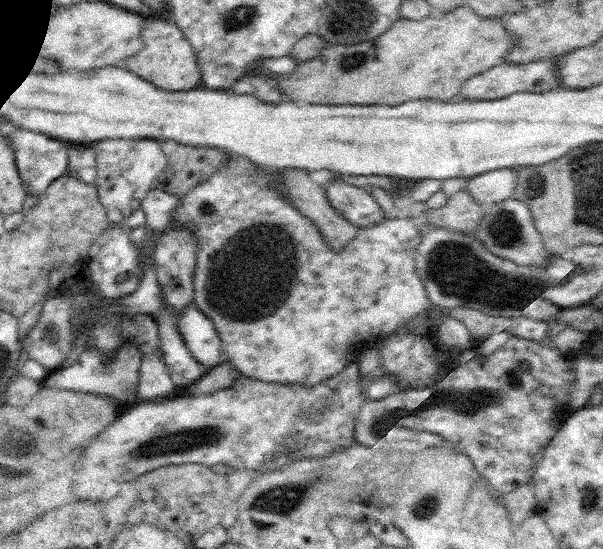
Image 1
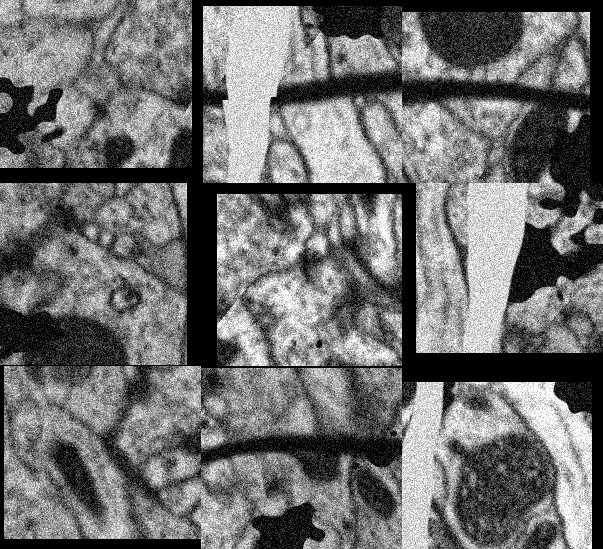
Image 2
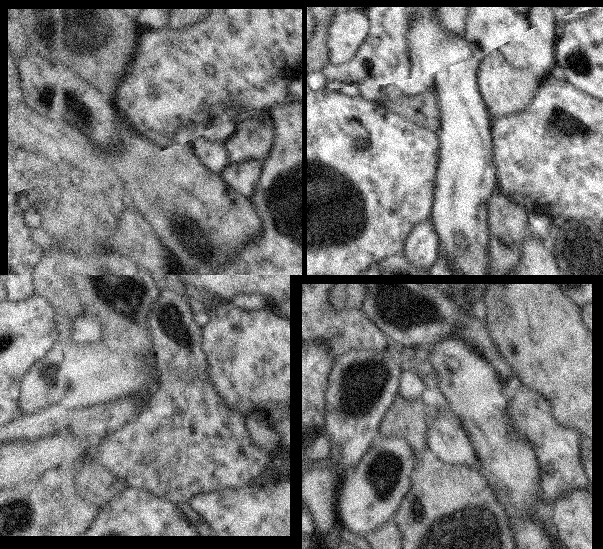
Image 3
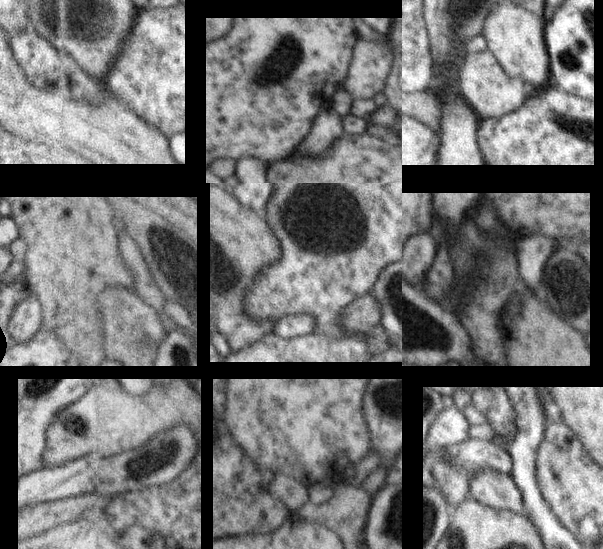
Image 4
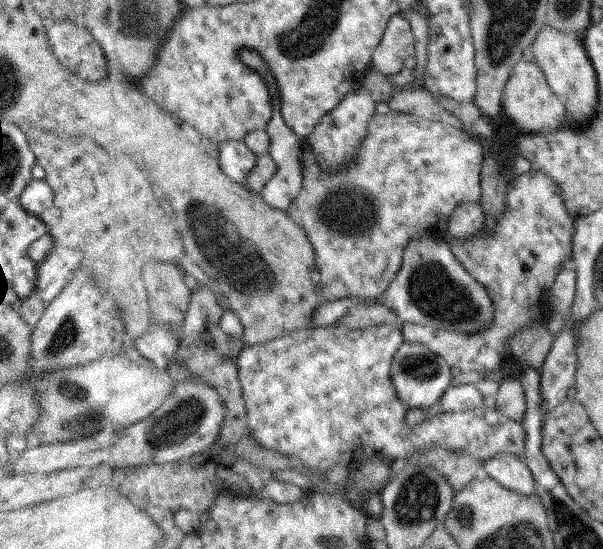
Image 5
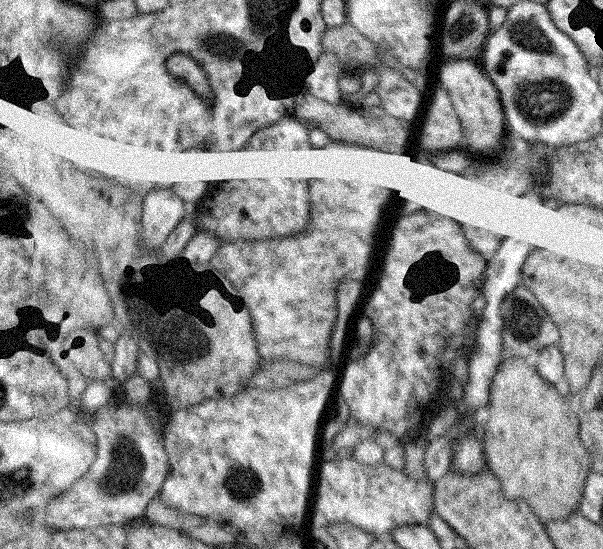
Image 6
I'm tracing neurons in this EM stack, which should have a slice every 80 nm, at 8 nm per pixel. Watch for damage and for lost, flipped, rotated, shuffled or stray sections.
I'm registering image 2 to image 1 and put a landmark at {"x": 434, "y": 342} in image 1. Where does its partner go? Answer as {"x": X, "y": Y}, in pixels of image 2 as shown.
{"x": 445, "y": 168}

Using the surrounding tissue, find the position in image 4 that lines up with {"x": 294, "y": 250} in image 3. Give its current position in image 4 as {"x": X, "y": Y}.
{"x": 299, "y": 259}

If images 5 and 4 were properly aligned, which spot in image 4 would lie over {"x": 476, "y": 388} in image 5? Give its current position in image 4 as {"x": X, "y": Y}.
{"x": 467, "y": 418}

